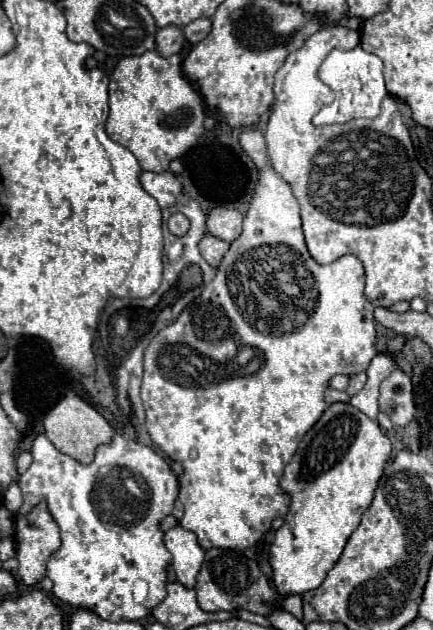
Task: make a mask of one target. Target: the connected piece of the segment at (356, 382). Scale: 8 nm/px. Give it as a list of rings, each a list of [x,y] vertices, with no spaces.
[[[355,373],[355,375],[351,377],[351,381],[349,381],[349,387],[347,387],[347,393],[349,393],[351,397],[353,397],[355,393],[359,393],[359,391],[363,389],[365,381],[367,381],[367,375],[365,375],[365,373]]]

